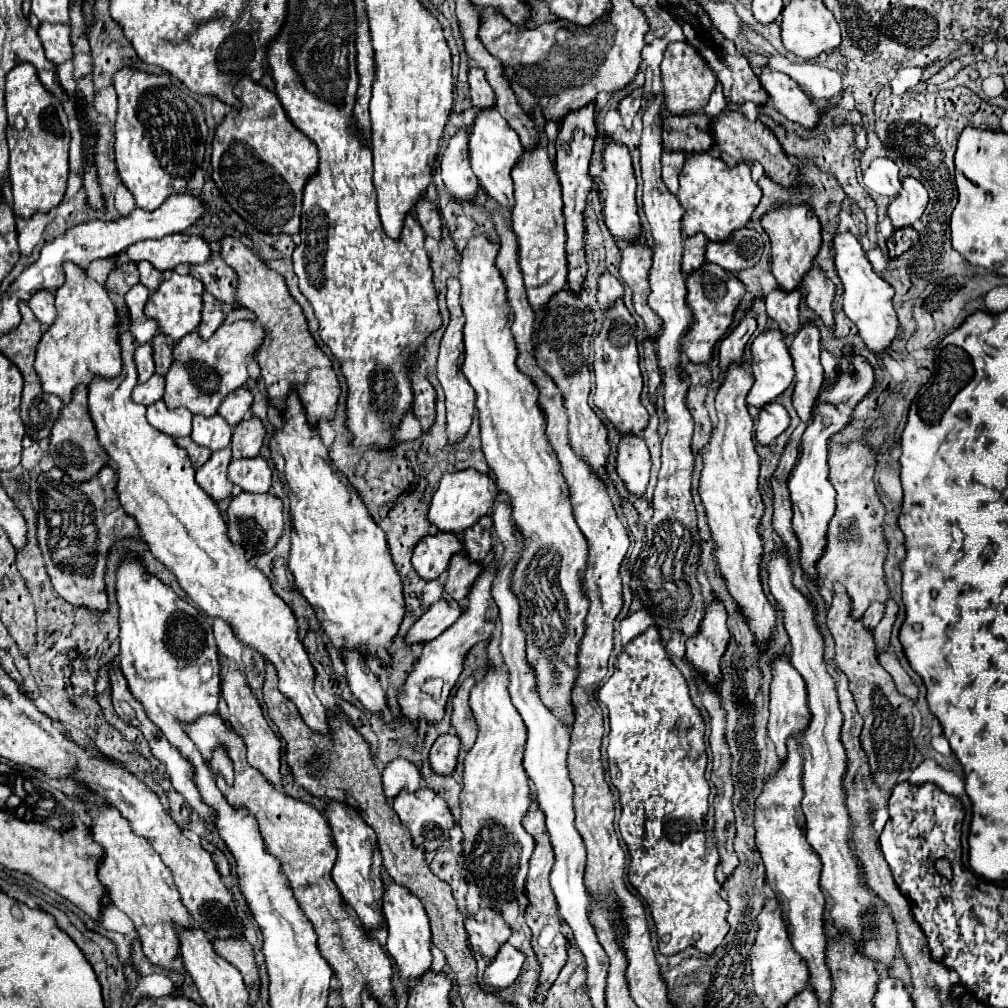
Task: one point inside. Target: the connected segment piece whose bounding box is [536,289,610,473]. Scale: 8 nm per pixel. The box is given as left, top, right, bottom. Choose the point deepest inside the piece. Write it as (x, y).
(563, 343)

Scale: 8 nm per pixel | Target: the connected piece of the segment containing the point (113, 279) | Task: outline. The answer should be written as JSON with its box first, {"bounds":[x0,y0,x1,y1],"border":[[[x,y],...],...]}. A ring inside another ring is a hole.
{"bounds":[106,263,140,295],"border":[[[124,263],[124,265],[114,267],[110,271],[108,281],[106,281],[106,289],[114,291],[116,295],[126,295],[136,283],[140,283],[136,265],[134,263]]]}

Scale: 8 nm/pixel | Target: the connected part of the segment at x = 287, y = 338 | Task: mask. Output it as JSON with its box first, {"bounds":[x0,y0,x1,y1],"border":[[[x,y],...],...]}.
{"bounds":[220,237,340,425],"border":[[[224,237],[220,241],[220,255],[228,263],[228,267],[232,267],[238,275],[236,305],[250,309],[264,329],[264,341],[256,353],[256,361],[262,367],[262,381],[264,381],[270,401],[278,409],[284,409],[288,393],[292,389],[296,389],[300,395],[300,401],[308,413],[310,425],[316,425],[320,417],[330,419],[336,411],[336,403],[338,403],[338,395],[340,395],[338,377],[332,369],[332,361],[328,359],[328,355],[324,351],[320,351],[314,337],[310,335],[302,307],[290,295],[284,277],[280,273],[268,269],[236,237]]]}

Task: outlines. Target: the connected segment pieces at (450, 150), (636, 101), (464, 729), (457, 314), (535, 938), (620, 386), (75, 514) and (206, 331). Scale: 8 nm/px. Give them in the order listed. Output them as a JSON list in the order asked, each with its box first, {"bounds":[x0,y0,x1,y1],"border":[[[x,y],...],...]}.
[{"bounds":[442,131,480,201],"border":[[[458,131],[442,155],[442,179],[460,201],[472,201],[480,187],[468,163],[468,131]]]},{"bounds":[618,89,642,129],"border":[[[634,89],[628,97],[624,97],[618,105],[618,111],[622,115],[622,121],[624,121],[624,127],[630,129],[632,127],[632,121],[636,117],[636,113],[640,111],[640,105],[642,105],[642,89]]]},{"bounds":[452,677,476,751],"border":[[[468,677],[452,699],[452,707],[454,707],[452,709],[452,727],[454,727],[456,735],[460,737],[464,751],[470,751],[474,745],[474,739],[476,739],[476,723],[472,719],[472,711],[468,705],[468,695],[470,695],[470,689],[474,687],[474,683],[476,681],[472,677]]]},{"bounds":[438,279,474,445],"border":[[[448,279],[448,295],[446,295],[448,311],[450,311],[450,323],[446,327],[446,333],[440,343],[440,355],[438,355],[438,381],[446,395],[446,435],[448,443],[454,445],[460,439],[466,437],[472,415],[474,415],[474,391],[468,383],[468,379],[462,373],[462,361],[464,361],[464,343],[462,343],[462,327],[464,327],[464,315],[460,307],[460,283],[458,279]]]},{"bounds":[524,801,568,1003],"border":[[[532,801],[526,817],[524,817],[524,829],[532,833],[532,837],[536,839],[536,849],[530,857],[530,871],[528,871],[528,879],[526,879],[526,897],[528,897],[528,907],[524,913],[526,925],[532,931],[532,949],[538,957],[540,963],[540,977],[538,977],[538,989],[536,989],[536,1001],[542,1003],[548,987],[552,985],[552,979],[558,977],[560,969],[564,967],[564,963],[568,961],[568,953],[566,953],[566,939],[560,931],[560,917],[558,917],[558,907],[556,907],[556,899],[552,895],[550,883],[548,883],[548,871],[552,869],[552,845],[548,843],[548,831],[546,831],[546,823],[544,823],[544,815],[540,815],[540,809],[536,807],[536,801]]]},{"bounds":[594,303,648,435],"border":[[[616,303],[604,313],[602,329],[594,341],[594,375],[596,375],[596,391],[594,391],[594,405],[612,421],[612,425],[620,433],[632,431],[640,435],[648,425],[648,411],[640,403],[642,391],[642,373],[638,367],[638,347],[636,347],[636,321],[622,303]]]},{"bounds":[36,467,138,611],"border":[[[58,467],[42,473],[36,481],[40,493],[40,515],[38,515],[38,545],[42,549],[46,571],[56,591],[72,605],[86,607],[90,611],[106,611],[106,559],[116,541],[138,535],[138,523],[122,509],[116,493],[118,475],[112,467],[104,467],[100,477],[88,483],[72,483]]]},{"bounds":[198,301,224,339],"border":[[[212,301],[212,303],[206,303],[202,307],[202,321],[198,325],[198,335],[202,339],[210,339],[214,335],[214,331],[224,323],[224,311],[222,311],[222,305],[220,301]]]}]

